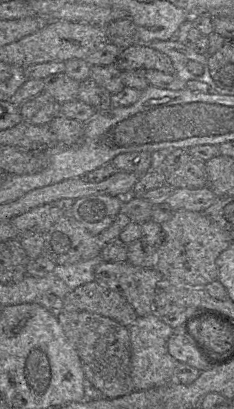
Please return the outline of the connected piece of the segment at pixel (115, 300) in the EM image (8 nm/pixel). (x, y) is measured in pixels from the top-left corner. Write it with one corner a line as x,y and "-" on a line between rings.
96,281
70,290
61,302
60,311
86,311
110,318
125,327
138,318
123,296

